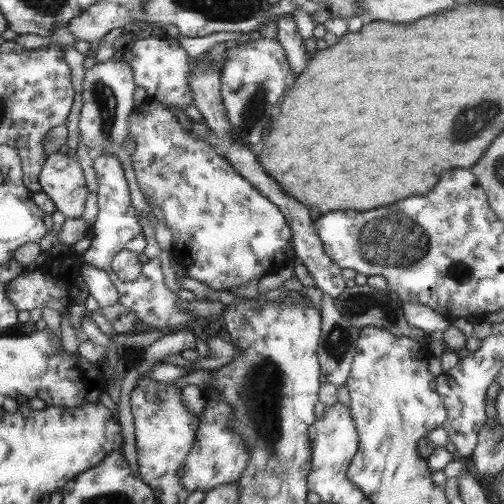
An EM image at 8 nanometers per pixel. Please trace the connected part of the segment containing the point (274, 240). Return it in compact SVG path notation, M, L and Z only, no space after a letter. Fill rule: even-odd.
M153 101L135 106L129 131L129 139L135 142L132 159L137 186L161 210L165 225L172 233L171 254L183 266L185 277L215 291L229 291L273 274L295 259L293 234L278 205L261 196L250 181L214 151L210 141L193 139L167 107Z

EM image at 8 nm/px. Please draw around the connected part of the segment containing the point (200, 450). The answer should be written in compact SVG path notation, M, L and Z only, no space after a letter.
M215 390L205 392L205 406L198 417L194 446L190 454L187 454L186 462L179 467L179 481L189 494L194 490L206 492L215 486L235 482L245 469L249 461L249 452L241 440L241 434L229 430L229 417L231 417L229 404L225 404Z

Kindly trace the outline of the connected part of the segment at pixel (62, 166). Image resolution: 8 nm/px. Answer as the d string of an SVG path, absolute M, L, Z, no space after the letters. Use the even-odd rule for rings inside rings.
M65 152L48 156L40 183L66 219L82 218L90 192L85 170L77 156L69 157Z

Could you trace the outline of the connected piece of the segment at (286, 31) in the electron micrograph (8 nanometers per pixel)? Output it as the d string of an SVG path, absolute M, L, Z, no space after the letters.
M279 15L275 24L277 24L277 37L275 40L285 50L291 73L294 74L295 78L307 66L307 57L305 57L305 51L303 51L305 47L301 43L301 36L297 33L296 24L291 15Z

